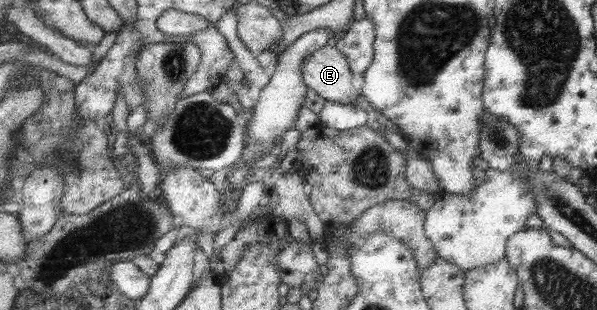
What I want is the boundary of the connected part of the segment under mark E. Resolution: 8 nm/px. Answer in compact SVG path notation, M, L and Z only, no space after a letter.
M331 42L310 52L301 62L301 81L325 101L355 104L361 86L347 59Z

